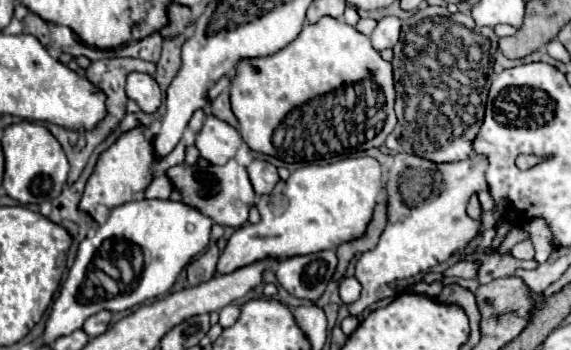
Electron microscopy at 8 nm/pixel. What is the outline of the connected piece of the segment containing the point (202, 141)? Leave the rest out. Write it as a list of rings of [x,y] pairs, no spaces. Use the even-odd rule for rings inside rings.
[[[214,115],[206,117],[204,129],[196,141],[200,155],[212,165],[224,165],[228,159],[236,155],[240,145],[242,145],[240,133],[222,119],[216,119]]]

